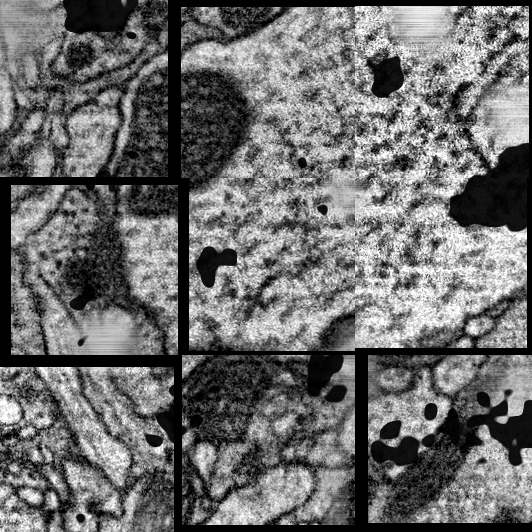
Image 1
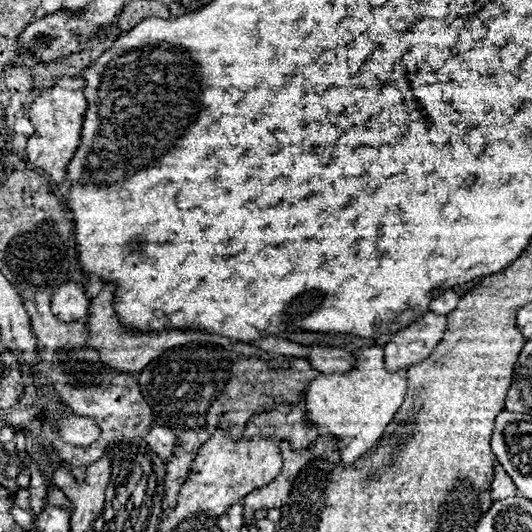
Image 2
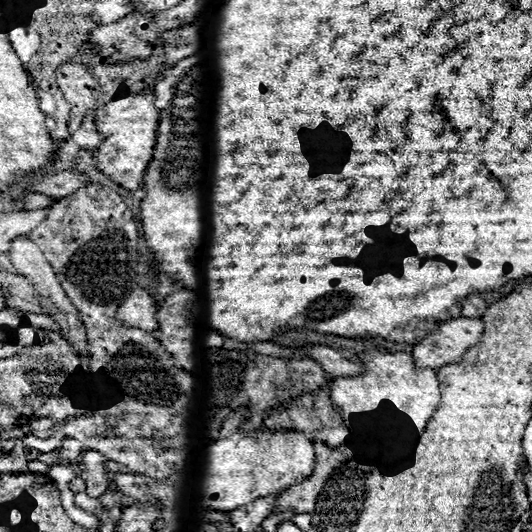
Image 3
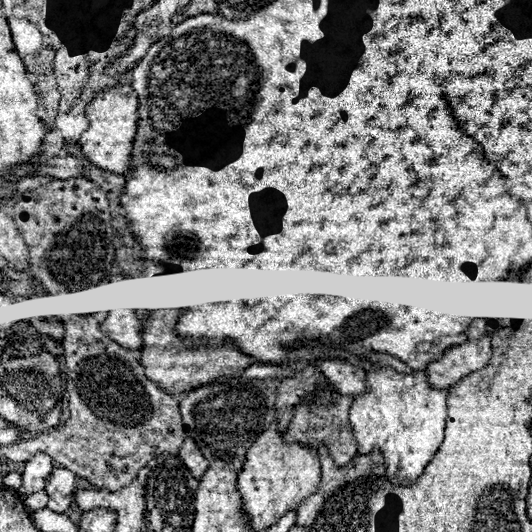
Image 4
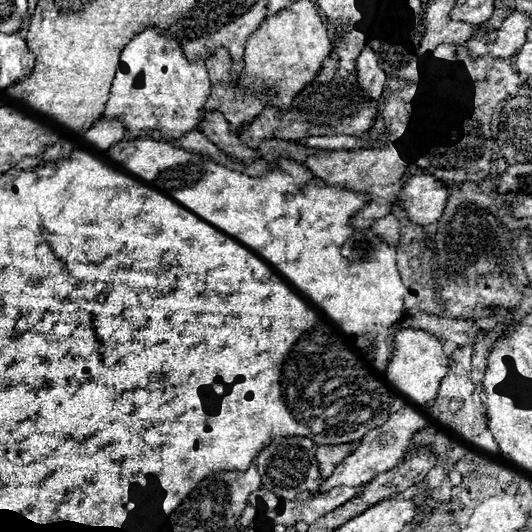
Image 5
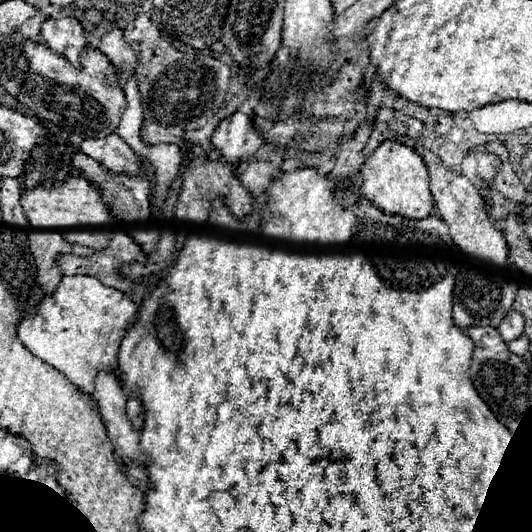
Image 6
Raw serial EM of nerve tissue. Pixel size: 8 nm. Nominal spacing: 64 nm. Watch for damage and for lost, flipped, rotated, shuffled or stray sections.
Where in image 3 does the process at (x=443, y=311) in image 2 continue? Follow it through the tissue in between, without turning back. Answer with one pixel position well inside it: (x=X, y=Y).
(x=474, y=308)

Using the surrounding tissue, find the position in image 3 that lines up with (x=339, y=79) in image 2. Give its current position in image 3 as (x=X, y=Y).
(x=363, y=87)

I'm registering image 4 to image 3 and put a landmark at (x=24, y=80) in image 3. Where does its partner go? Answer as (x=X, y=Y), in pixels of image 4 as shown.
(x=19, y=72)

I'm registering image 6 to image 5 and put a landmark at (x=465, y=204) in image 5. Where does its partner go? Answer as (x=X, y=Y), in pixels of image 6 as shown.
(x=252, y=92)

